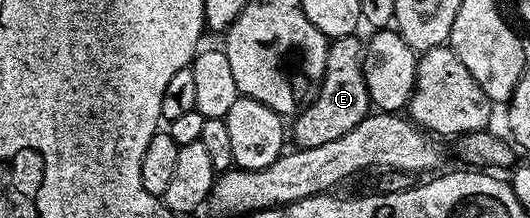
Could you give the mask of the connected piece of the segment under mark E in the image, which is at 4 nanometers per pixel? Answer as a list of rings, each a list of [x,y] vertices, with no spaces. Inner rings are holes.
[[[346,35],[330,42],[326,57],[326,75],[315,100],[300,110],[294,118],[293,137],[298,148],[316,148],[344,136],[370,114],[371,102],[363,73],[363,43],[359,37]]]

